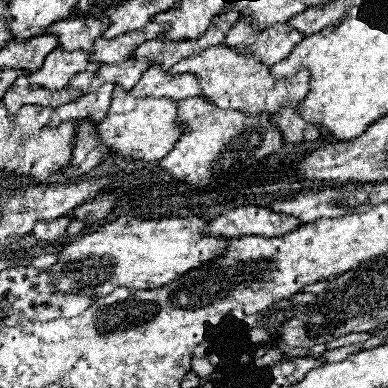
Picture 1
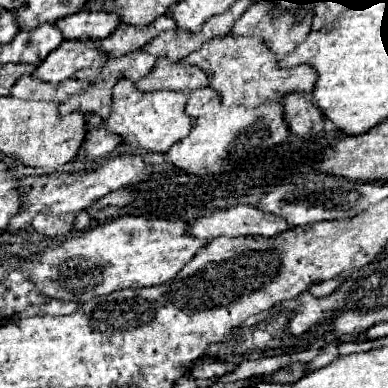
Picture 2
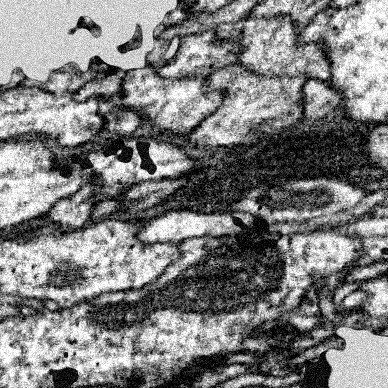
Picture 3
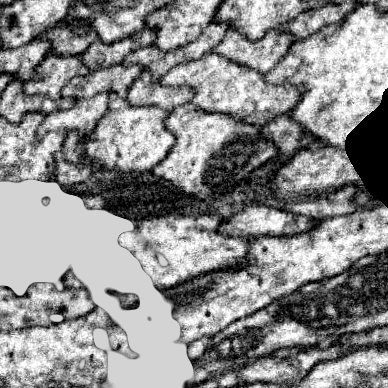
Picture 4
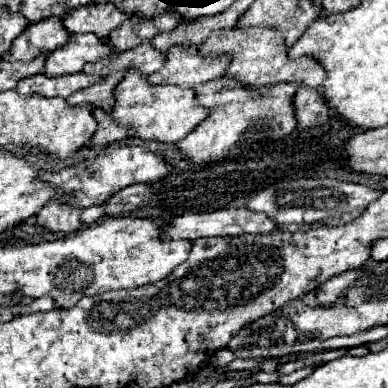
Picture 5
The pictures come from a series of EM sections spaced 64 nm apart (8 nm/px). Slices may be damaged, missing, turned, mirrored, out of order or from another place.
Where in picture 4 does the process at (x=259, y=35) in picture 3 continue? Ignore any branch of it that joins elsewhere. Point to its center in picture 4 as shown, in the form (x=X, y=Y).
(x=220, y=85)

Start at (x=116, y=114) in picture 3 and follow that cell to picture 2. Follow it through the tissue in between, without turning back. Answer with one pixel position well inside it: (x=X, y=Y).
(x=101, y=141)

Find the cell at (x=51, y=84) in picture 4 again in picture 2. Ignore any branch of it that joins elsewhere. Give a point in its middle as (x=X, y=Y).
(x=64, y=63)

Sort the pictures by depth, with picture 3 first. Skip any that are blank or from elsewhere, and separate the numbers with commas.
3, 5, 2, 1, 4

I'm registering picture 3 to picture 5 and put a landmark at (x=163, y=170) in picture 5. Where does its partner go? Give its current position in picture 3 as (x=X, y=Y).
(x=163, y=170)

